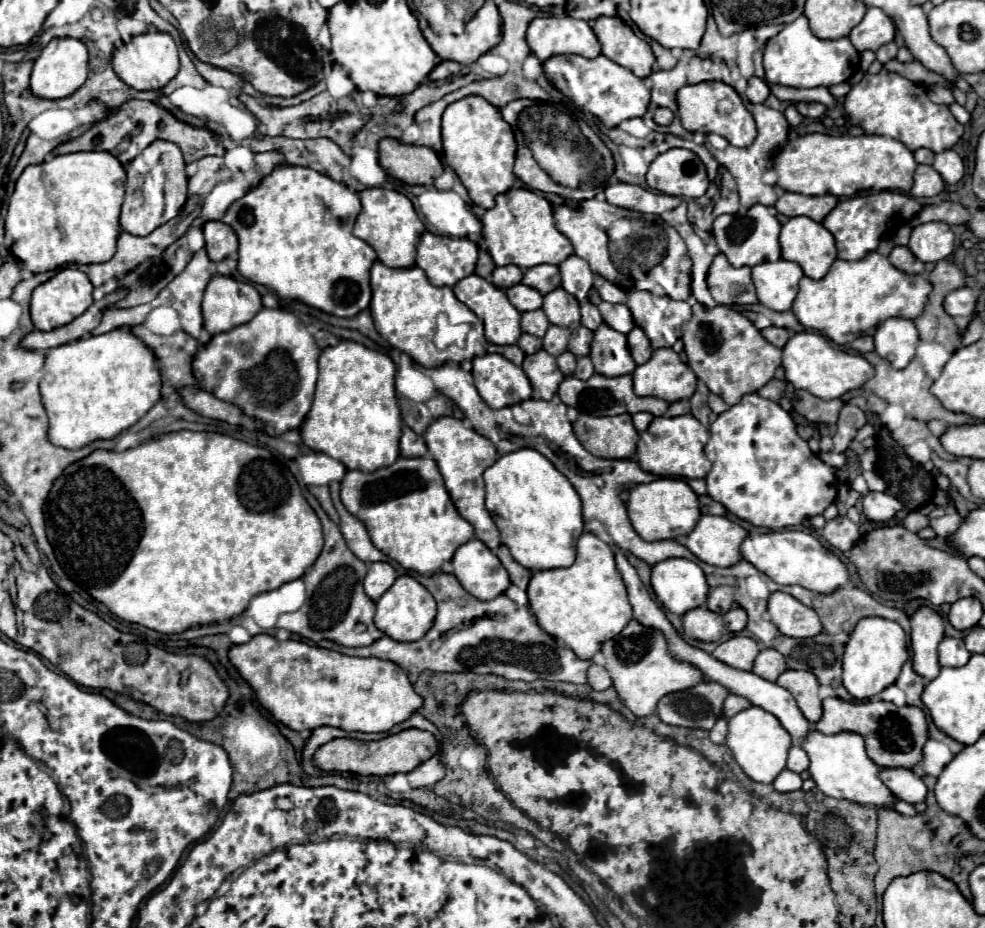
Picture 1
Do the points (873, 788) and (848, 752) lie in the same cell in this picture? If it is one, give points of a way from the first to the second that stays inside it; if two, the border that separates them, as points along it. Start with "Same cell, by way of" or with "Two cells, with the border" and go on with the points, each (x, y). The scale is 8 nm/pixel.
Same cell, by way of (864, 768)

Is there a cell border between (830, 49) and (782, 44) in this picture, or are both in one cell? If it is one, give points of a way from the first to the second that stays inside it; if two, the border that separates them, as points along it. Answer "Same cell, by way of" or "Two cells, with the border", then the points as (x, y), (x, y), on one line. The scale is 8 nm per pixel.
Same cell, by way of (797, 45)

